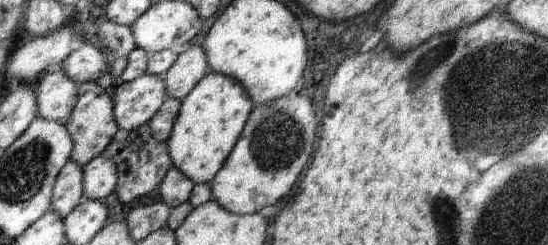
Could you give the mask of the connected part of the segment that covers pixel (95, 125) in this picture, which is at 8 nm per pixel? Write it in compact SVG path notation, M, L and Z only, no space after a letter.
M97 82L78 84L77 103L74 105L71 115L61 123L67 128L73 140L70 160L81 167L104 153L110 139L113 139L113 135L117 133L119 128L113 115L112 98L105 92L105 88L98 85Z

